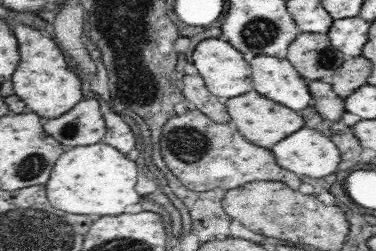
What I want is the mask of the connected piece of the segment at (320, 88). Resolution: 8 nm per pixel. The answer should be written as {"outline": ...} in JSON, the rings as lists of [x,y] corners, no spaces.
{"outline":[[[312,80],[308,84],[312,106],[325,118],[336,122],[345,111],[343,98],[332,90],[330,80]]]}

